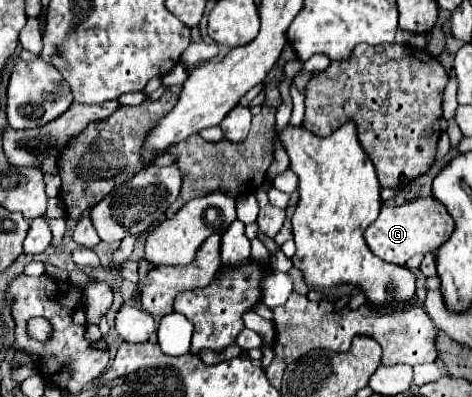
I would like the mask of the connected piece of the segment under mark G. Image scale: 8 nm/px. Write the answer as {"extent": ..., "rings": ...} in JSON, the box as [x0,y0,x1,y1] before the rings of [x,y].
{"extent":[364,196,452,266],"rings":[[[430,196],[406,202],[402,206],[382,206],[380,216],[366,228],[364,238],[378,258],[404,266],[414,254],[434,252],[450,238],[452,230],[452,216],[440,202],[436,204],[436,200]]]}

